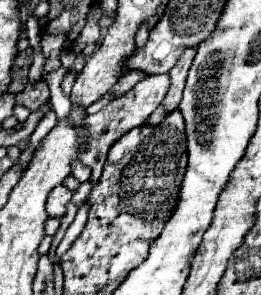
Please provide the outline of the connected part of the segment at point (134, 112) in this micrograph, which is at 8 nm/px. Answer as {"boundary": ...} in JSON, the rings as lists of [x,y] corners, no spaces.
{"boundary":[[[155,74],[155,76],[147,76],[143,78],[141,82],[137,82],[127,94],[123,96],[117,96],[115,100],[111,100],[105,108],[101,108],[97,114],[91,114],[85,118],[85,126],[89,128],[89,140],[87,140],[87,146],[85,150],[81,152],[81,162],[85,166],[91,168],[91,182],[95,184],[101,176],[101,170],[103,170],[103,164],[107,160],[107,152],[109,148],[125,134],[129,132],[131,128],[137,128],[141,126],[149,114],[161,104],[163,96],[167,94],[167,88],[169,88],[169,76],[167,74]]]}

